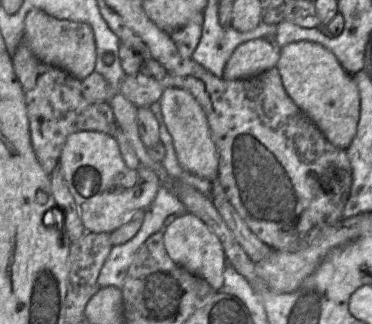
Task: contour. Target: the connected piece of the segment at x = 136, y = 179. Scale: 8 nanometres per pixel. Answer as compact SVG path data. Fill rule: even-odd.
M97 131L69 135L59 165L86 233L111 233L119 229L135 212L146 210L162 186L156 173L143 165L130 169L122 158L115 137Z

